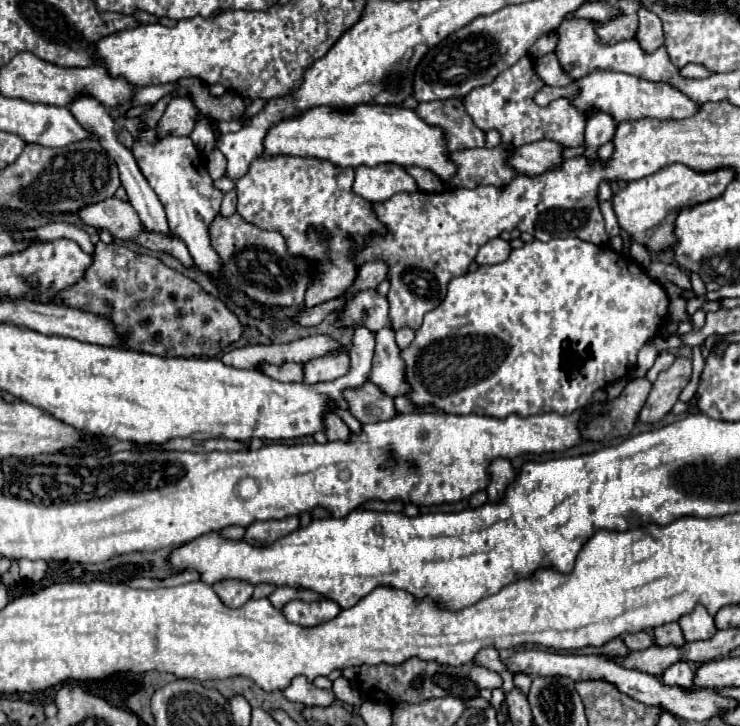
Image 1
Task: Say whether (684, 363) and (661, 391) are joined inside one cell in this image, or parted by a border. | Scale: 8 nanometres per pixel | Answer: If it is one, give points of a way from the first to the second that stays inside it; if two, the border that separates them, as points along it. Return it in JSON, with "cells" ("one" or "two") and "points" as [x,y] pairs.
{"cells":"one","points":[[667,377]]}

